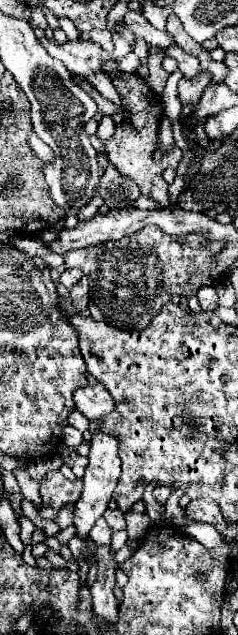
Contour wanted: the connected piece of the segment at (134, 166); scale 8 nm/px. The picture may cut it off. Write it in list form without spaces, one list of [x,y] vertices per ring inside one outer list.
[[[125,72],[125,78],[121,78],[121,82],[113,82],[113,86],[117,88],[119,96],[121,96],[121,108],[109,100],[105,100],[103,96],[97,94],[97,90],[93,90],[85,78],[77,78],[77,83],[95,102],[97,102],[98,111],[104,115],[121,114],[121,110],[127,110],[129,116],[131,116],[131,122],[123,122],[117,130],[115,130],[115,136],[105,142],[105,152],[109,156],[109,162],[127,178],[135,180],[137,186],[141,188],[141,194],[155,200],[159,206],[171,206],[171,200],[169,200],[169,184],[163,180],[163,170],[167,166],[177,166],[179,158],[183,156],[183,152],[175,146],[173,150],[169,150],[163,160],[159,162],[153,162],[153,152],[155,152],[155,142],[157,142],[157,128],[159,128],[159,120],[161,120],[161,114],[163,114],[163,102],[161,98],[147,86],[147,82],[135,74],[127,74]]]

